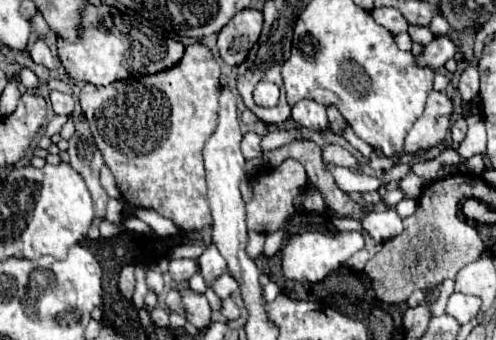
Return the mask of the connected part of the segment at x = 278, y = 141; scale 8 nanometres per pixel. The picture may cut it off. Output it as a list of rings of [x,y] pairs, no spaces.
[[[291,126],[291,128],[273,128],[269,130],[263,138],[261,138],[261,150],[263,152],[269,152],[269,150],[275,150],[275,148],[281,148],[285,144],[291,144],[295,140],[303,140],[303,130],[297,128],[297,126]]]

